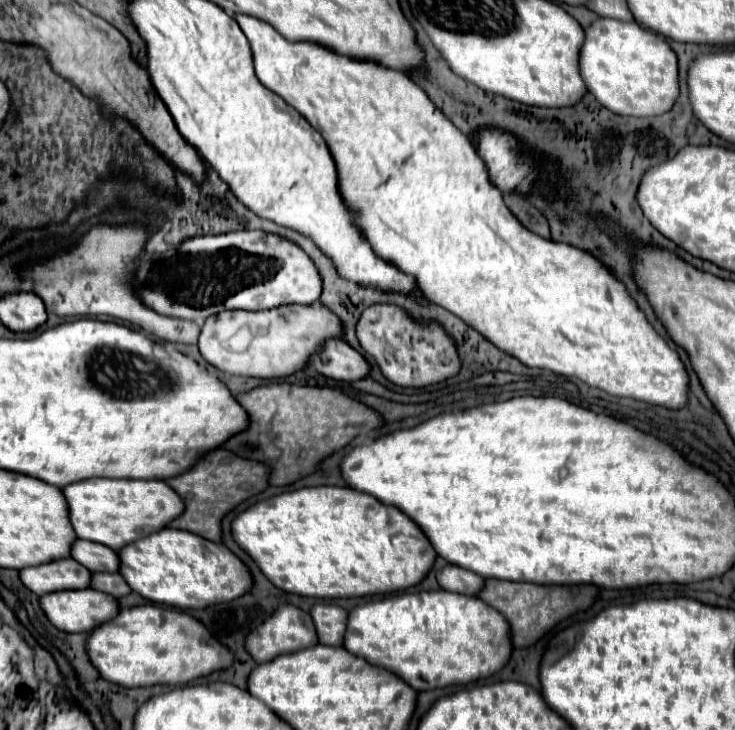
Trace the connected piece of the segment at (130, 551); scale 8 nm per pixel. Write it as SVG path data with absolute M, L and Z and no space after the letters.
M164 528L124 546L120 552L120 574L130 588L152 602L174 608L208 608L232 602L252 590L254 580L246 564L224 544L210 542L186 530Z

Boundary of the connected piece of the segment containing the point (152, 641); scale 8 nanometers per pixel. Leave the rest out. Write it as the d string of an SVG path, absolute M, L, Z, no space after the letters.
M158 606L124 608L120 614L92 632L88 638L88 656L100 674L120 686L176 686L188 684L212 672L226 670L234 662L234 652L218 642L208 628L186 612Z

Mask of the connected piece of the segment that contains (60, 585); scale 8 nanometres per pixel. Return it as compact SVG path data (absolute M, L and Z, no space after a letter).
M74 558L54 560L42 566L30 566L20 572L20 580L26 588L38 596L58 590L82 590L88 588L92 572L78 564Z

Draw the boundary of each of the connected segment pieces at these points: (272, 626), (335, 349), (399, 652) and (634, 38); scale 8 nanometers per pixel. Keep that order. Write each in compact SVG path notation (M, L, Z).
M280 606L264 624L260 624L254 632L250 632L250 636L246 640L246 650L254 656L254 660L258 664L264 664L264 662L274 660L280 654L290 654L296 650L310 648L316 642L318 642L318 634L316 634L312 616L294 606Z
M328 340L324 350L310 360L310 366L320 374L342 382L362 380L370 374L366 358L342 340Z
M448 590L370 600L348 616L344 648L374 666L388 668L414 690L468 684L500 672L512 656L506 618L476 596Z
M600 18L590 28L586 28L586 42L580 52L580 70L582 70L582 78L590 94L594 94L602 106L606 106L608 110L616 114L640 116L640 118L660 116L660 114L670 112L674 102L680 96L676 52L668 46L664 36L658 36L650 30L640 28L636 22Z

